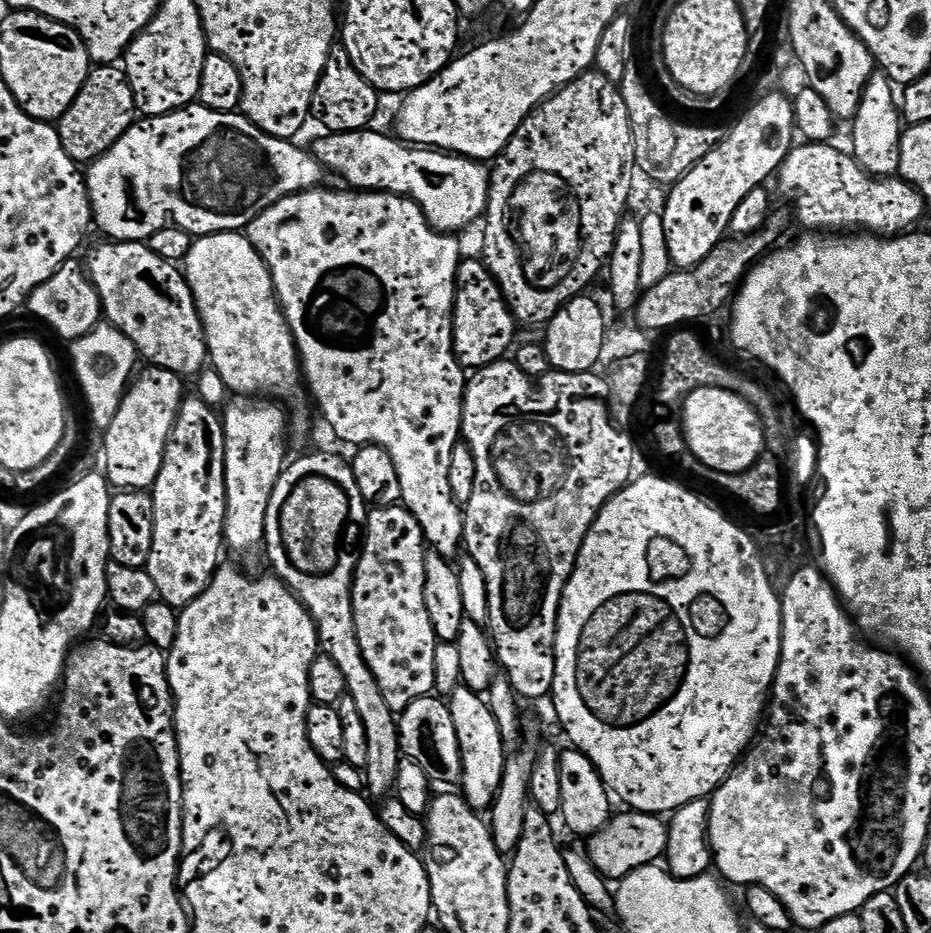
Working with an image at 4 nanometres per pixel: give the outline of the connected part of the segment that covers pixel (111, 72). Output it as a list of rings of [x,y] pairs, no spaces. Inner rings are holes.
[[[96,66],[91,69],[81,92],[58,121],[60,141],[70,158],[81,166],[97,160],[138,119],[134,94],[130,90],[128,75],[120,66]]]

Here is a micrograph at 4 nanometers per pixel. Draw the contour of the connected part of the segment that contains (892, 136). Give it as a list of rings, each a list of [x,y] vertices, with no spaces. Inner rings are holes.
[[[882,70],[873,71],[872,77],[866,82],[862,102],[858,106],[856,115],[850,121],[852,127],[851,155],[856,157],[859,164],[870,173],[871,176],[885,177],[896,176],[900,170],[900,138],[902,135],[902,108],[898,103],[898,92],[893,81],[888,79]]]

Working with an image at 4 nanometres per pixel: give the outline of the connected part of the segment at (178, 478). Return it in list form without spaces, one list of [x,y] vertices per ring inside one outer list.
[[[188,398],[180,405],[180,413],[172,427],[164,461],[158,478],[150,489],[154,506],[154,542],[150,546],[148,573],[154,578],[156,595],[177,610],[185,608],[206,586],[210,586],[216,569],[221,567],[220,551],[225,551],[226,474],[224,473],[224,422],[221,413],[202,399]]]

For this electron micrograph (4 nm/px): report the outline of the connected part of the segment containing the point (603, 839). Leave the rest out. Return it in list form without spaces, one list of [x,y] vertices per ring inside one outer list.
[[[620,810],[613,815],[602,830],[587,837],[586,855],[600,875],[612,882],[619,882],[647,864],[655,864],[667,850],[668,827],[659,815],[651,812]]]

